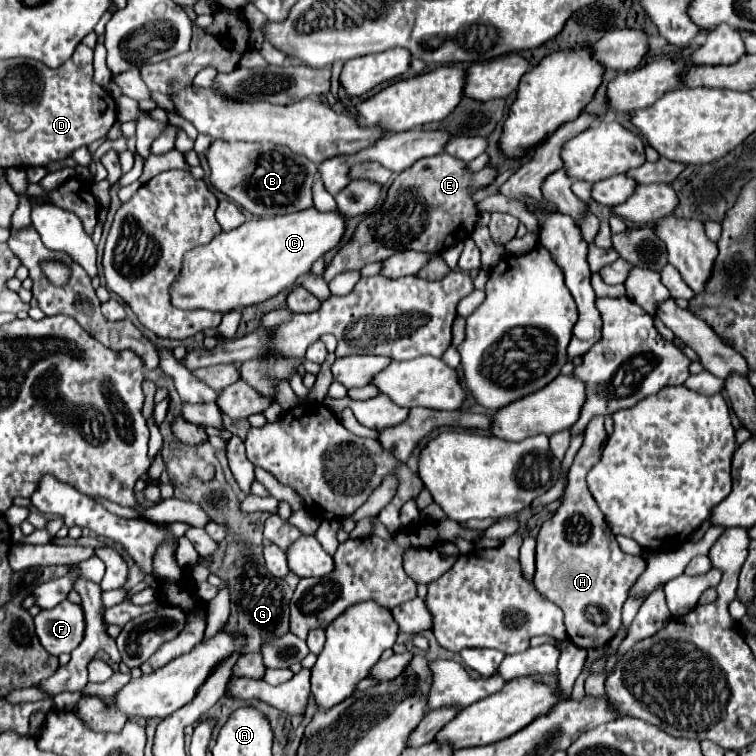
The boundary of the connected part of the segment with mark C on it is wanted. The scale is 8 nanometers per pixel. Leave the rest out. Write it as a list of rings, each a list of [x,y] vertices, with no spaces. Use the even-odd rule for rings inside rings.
[[[314,206],[292,214],[246,220],[230,232],[222,232],[210,244],[186,252],[182,278],[172,288],[172,304],[184,310],[204,308],[224,314],[232,308],[264,302],[308,274],[320,256],[326,256],[340,244],[344,232],[346,218],[338,210],[320,212]]]

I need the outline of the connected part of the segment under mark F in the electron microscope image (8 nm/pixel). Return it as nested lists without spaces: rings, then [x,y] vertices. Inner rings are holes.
[[[68,600],[50,610],[40,610],[34,616],[34,622],[42,646],[54,656],[62,652],[72,652],[82,642],[86,632],[82,606]]]

